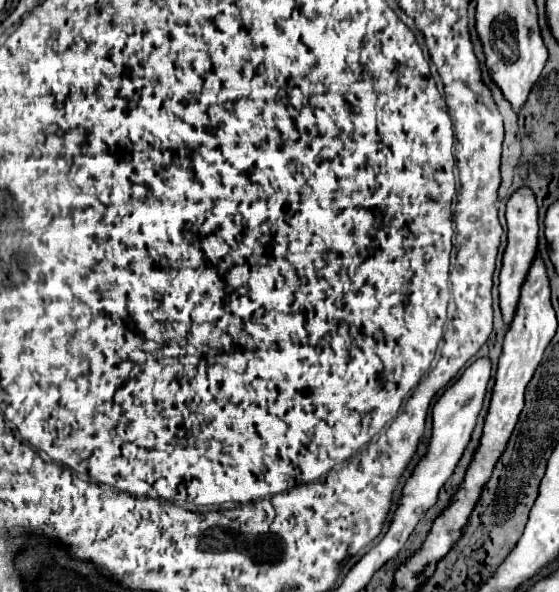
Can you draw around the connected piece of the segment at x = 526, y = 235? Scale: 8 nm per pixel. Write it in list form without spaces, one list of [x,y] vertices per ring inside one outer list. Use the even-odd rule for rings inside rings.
[[[519,188],[507,202],[507,226],[509,226],[509,234],[507,234],[507,248],[503,254],[503,268],[501,268],[501,284],[499,284],[499,300],[501,300],[501,312],[503,312],[503,322],[505,326],[511,324],[517,304],[519,304],[519,296],[521,296],[521,284],[525,282],[531,264],[535,260],[537,254],[537,202],[535,196],[529,188]]]

